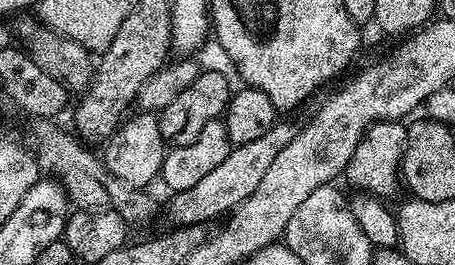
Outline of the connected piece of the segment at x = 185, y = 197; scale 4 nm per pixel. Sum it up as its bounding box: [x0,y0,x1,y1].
[171,121,297,225]

